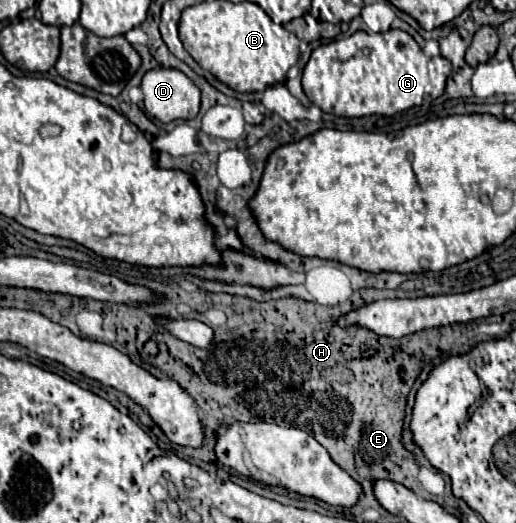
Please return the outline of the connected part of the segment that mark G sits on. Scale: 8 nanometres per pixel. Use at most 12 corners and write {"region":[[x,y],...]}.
{"region":[[403,30],[313,50],[327,114],[393,116],[443,94],[451,62]]}

